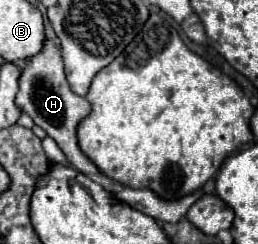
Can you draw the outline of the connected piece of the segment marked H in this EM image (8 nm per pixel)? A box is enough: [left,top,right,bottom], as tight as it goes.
[16,38,98,174]

